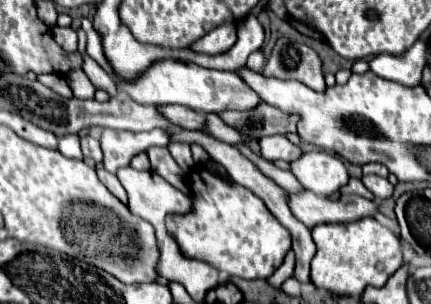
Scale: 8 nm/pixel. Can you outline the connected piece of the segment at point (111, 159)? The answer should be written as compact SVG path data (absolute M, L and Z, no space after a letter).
M103 129L101 133L101 149L103 149L103 165L109 173L116 174L117 170L121 167L128 166L131 159L141 153L141 151L147 151L149 147L153 146L168 146L171 137L167 135L167 131L163 129L151 129L151 131L145 131L145 133L127 133L127 131L107 131Z

